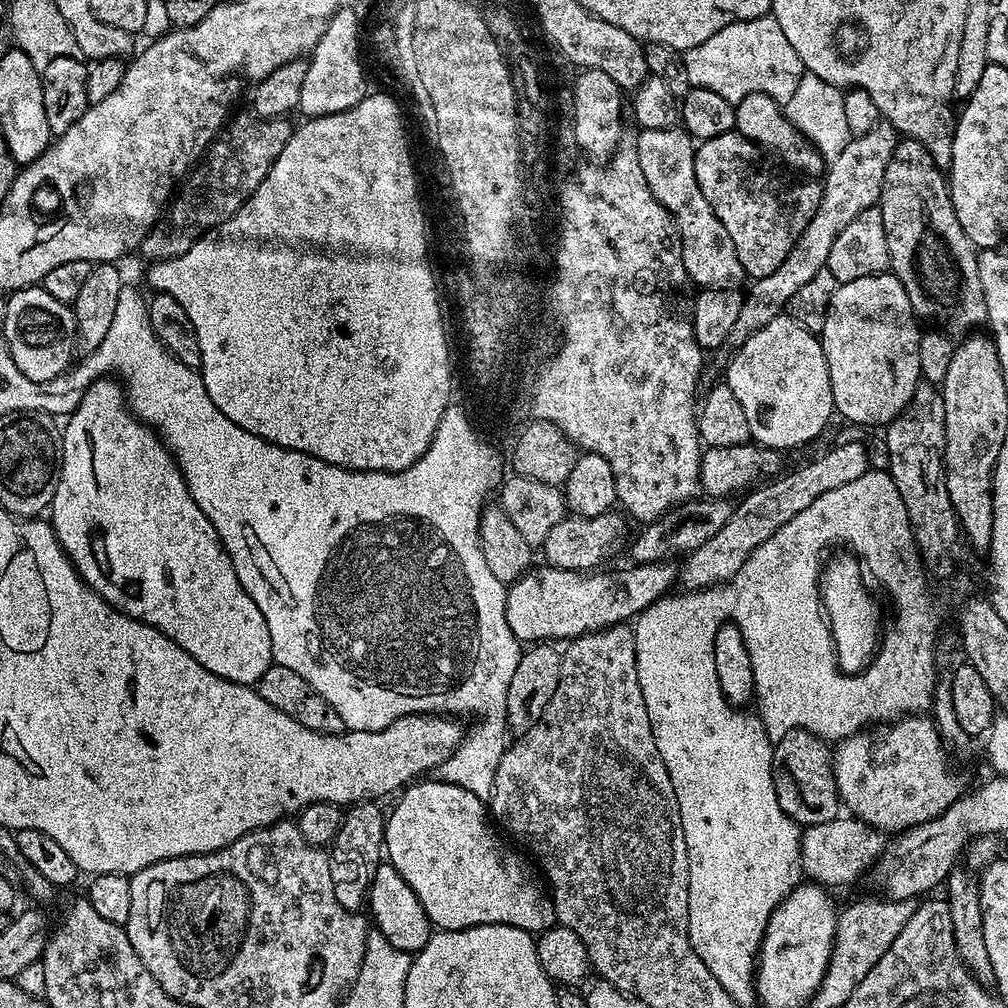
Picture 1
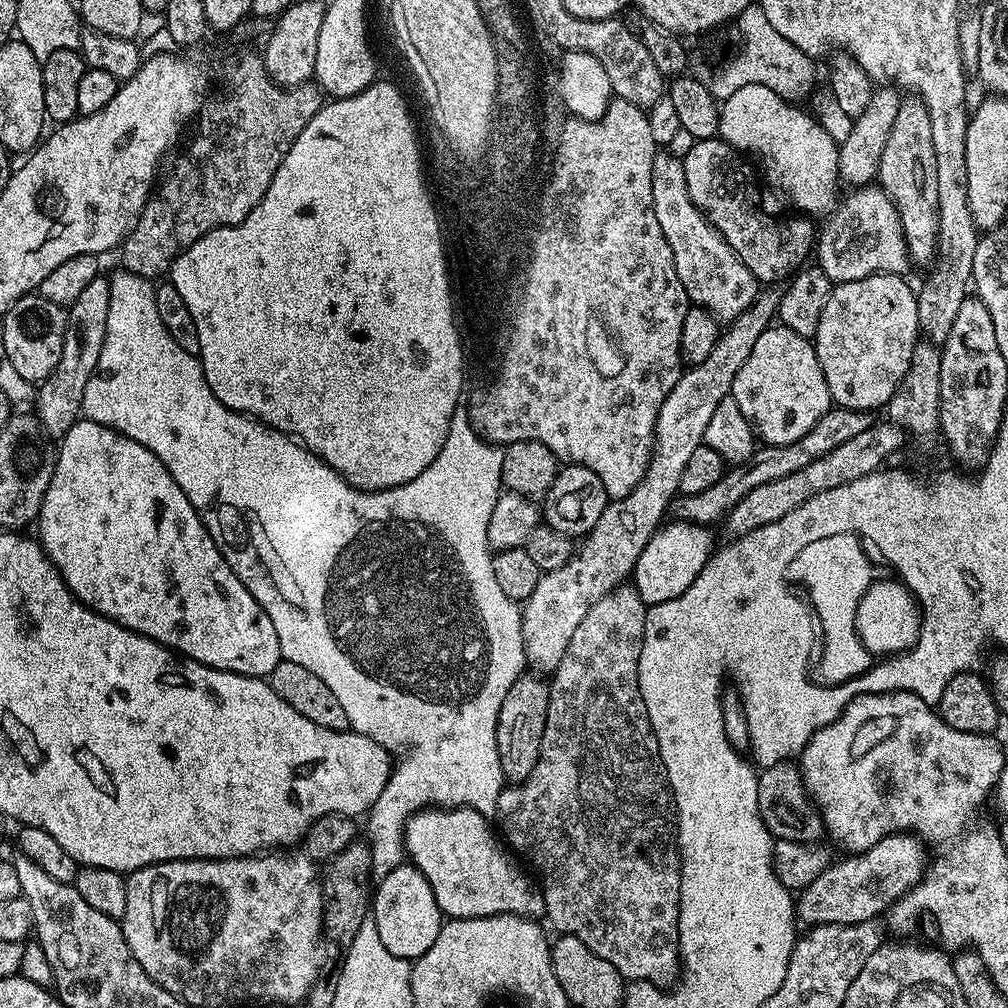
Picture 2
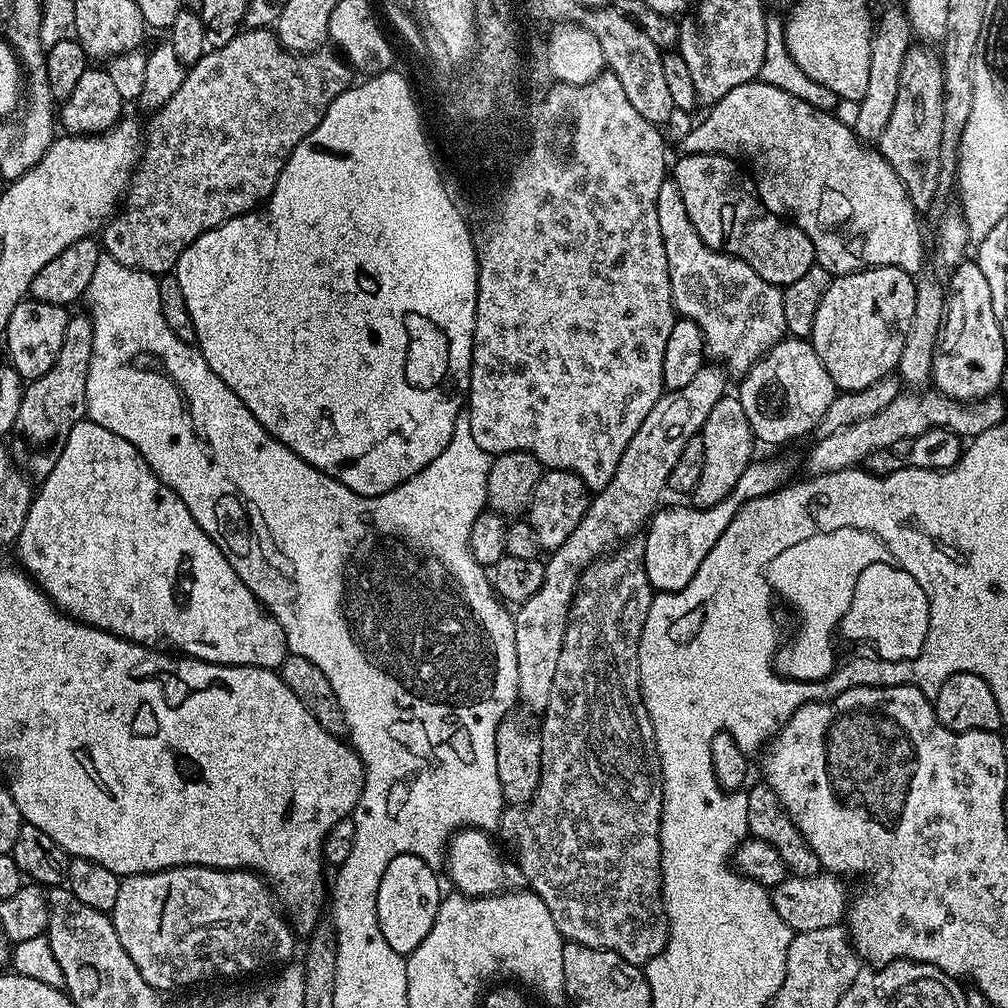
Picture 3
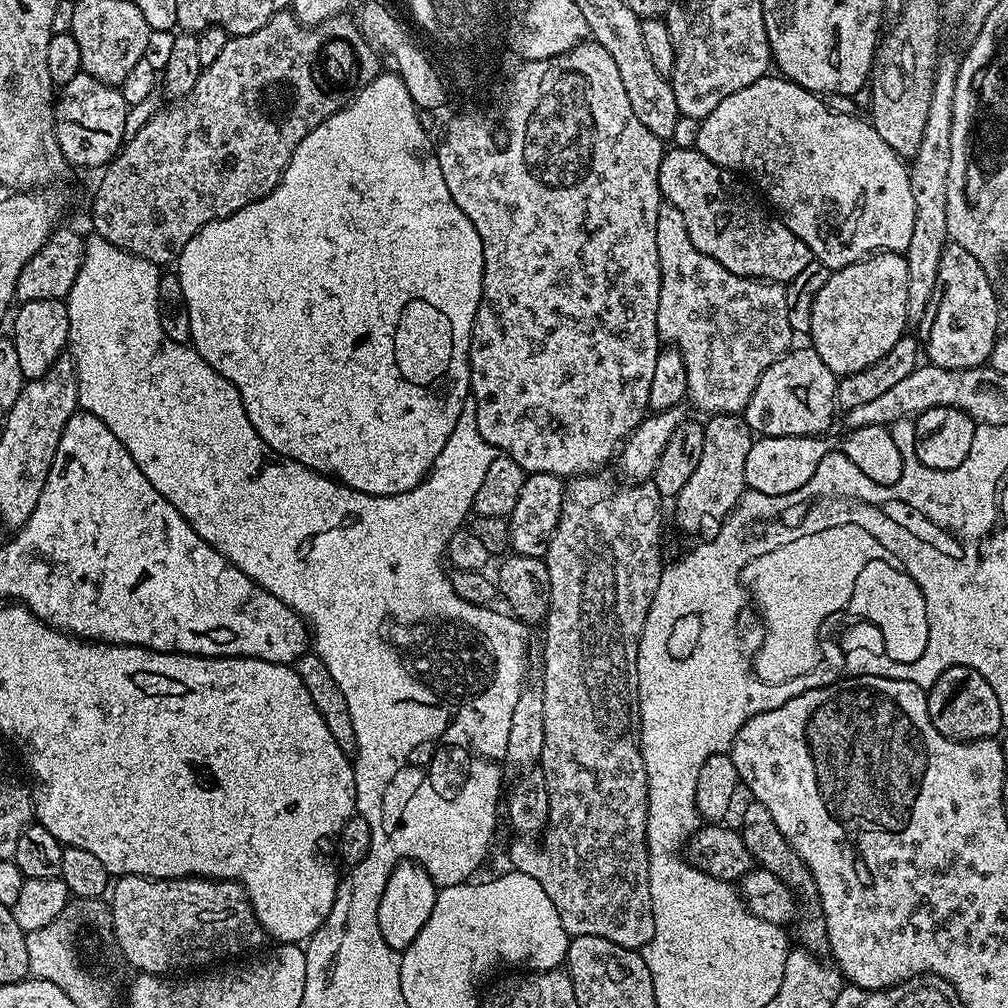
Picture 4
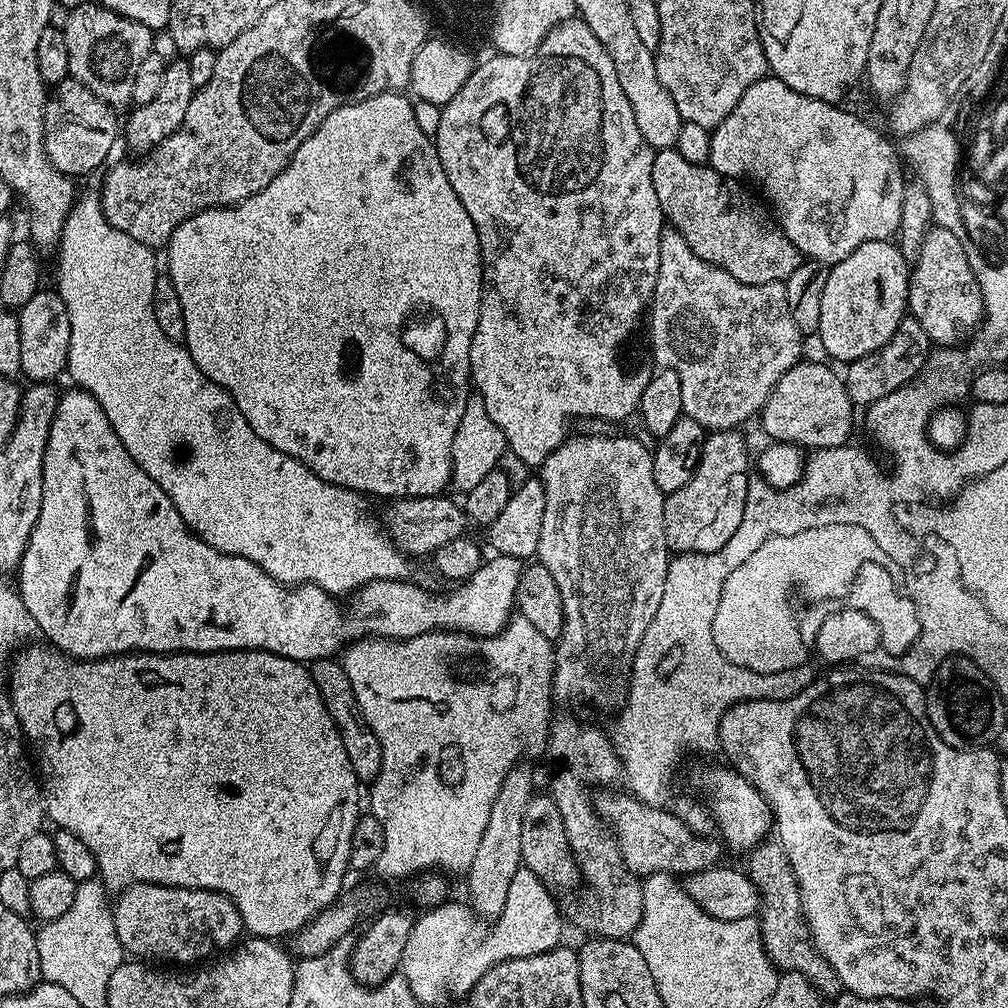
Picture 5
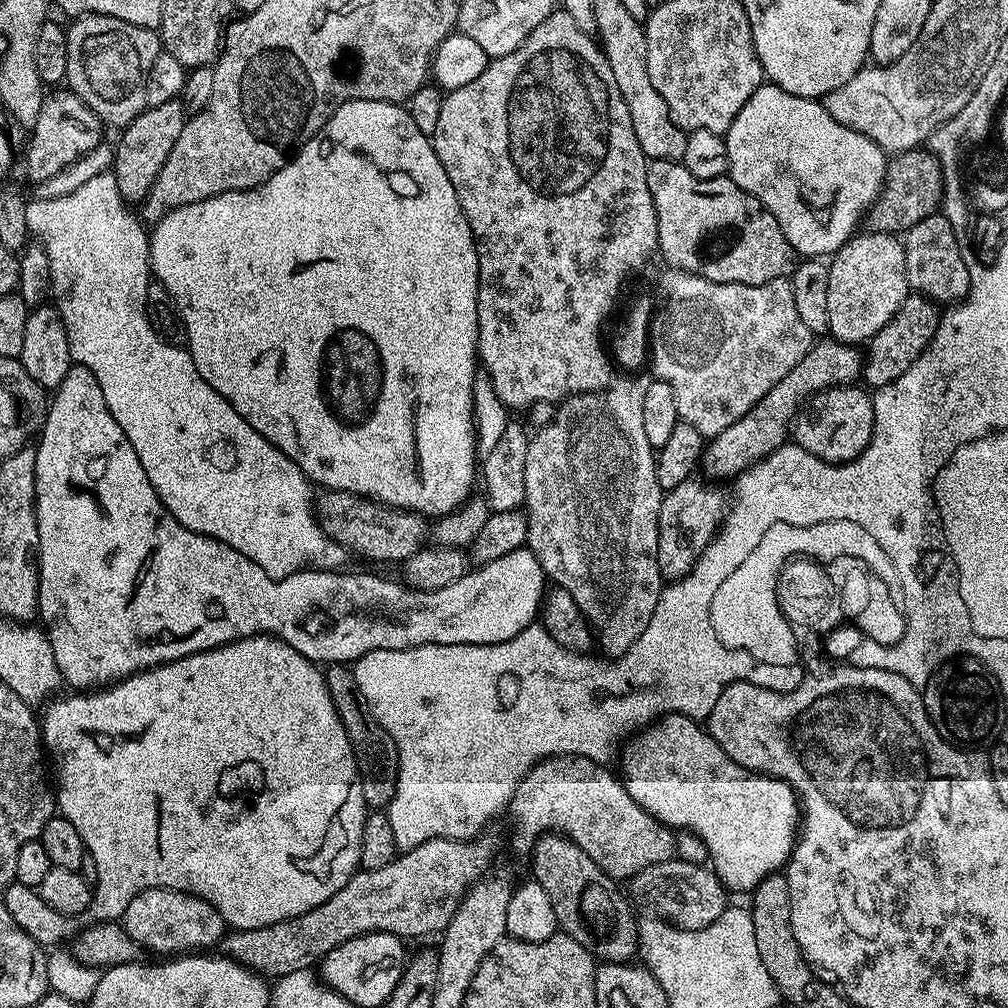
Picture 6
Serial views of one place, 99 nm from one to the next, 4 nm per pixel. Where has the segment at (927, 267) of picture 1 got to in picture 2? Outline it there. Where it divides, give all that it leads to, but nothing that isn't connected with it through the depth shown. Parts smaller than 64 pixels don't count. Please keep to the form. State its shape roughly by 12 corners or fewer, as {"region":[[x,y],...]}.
{"region":[[901,103],[878,184],[909,261],[931,265],[940,234],[930,118]]}

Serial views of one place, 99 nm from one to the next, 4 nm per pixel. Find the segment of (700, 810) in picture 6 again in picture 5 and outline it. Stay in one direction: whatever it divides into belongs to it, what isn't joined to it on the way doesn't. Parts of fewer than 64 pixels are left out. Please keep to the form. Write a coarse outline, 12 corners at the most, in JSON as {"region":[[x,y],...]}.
{"region":[[731,766],[701,774],[719,839],[748,854],[773,831],[766,798]]}

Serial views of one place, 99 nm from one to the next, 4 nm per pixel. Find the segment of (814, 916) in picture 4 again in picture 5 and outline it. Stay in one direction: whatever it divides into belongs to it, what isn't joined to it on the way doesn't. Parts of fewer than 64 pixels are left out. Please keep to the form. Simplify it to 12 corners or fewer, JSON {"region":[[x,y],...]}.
{"region":[[768,838],[747,857],[769,960],[821,997],[844,983],[814,946],[798,878]]}

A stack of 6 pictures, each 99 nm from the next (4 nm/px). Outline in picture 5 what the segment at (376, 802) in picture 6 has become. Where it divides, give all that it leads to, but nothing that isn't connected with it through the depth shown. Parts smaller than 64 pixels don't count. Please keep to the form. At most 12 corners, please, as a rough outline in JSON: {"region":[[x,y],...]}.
{"region":[[311,661],[318,694],[356,779],[375,780],[382,746],[343,663]]}

